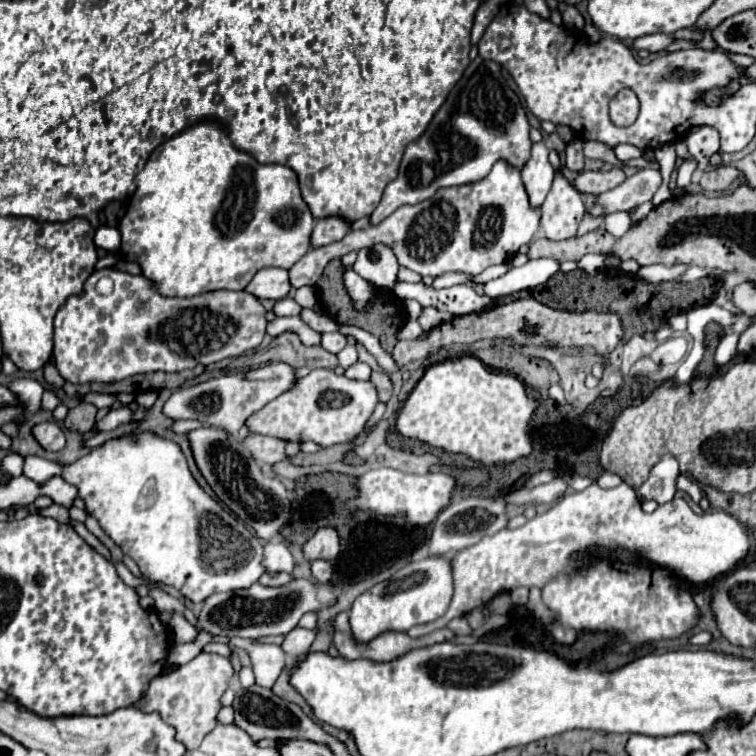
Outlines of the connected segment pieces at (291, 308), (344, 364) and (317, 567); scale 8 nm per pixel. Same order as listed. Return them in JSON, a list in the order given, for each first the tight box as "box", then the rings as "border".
[{"box":[272,297,302,317],"border":[[[284,297],[284,299],[278,299],[278,301],[276,301],[276,305],[272,307],[272,313],[274,313],[276,317],[286,317],[286,315],[298,315],[300,309],[302,309],[302,307],[300,307],[294,299]]]},{"box":[337,336,358,370],"border":[[[351,336],[346,337],[346,340],[347,347],[345,347],[342,352],[337,354],[339,365],[345,370],[353,365],[358,359],[358,354],[355,347],[356,340]]]},{"box":[310,561,334,583],"border":[[[314,561],[310,565],[310,571],[312,571],[312,579],[316,583],[326,583],[332,579],[332,573],[334,573],[334,565],[330,561]]]}]

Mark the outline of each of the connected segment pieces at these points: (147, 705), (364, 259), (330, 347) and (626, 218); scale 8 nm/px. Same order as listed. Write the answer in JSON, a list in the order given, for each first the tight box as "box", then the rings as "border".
[{"box":[136,653,234,749],"border":[[[200,653],[190,663],[182,665],[178,671],[160,675],[152,679],[148,693],[136,703],[144,713],[160,713],[160,717],[176,729],[176,739],[188,747],[198,749],[202,739],[216,727],[216,715],[220,711],[220,697],[226,691],[226,683],[232,677],[234,669],[226,657]]]},{"box":[354,243,398,289],"border":[[[376,243],[358,251],[354,271],[366,281],[374,283],[374,287],[378,289],[392,289],[398,273],[398,261],[390,247]]]},{"box":[320,333,346,351],"border":[[[322,333],[322,339],[320,339],[320,347],[322,349],[326,349],[326,351],[340,351],[344,345],[346,345],[344,343],[344,335],[340,335],[340,333],[324,335]]]},{"box":[604,209,634,237],"border":[[[630,209],[630,211],[616,211],[614,215],[608,215],[606,223],[604,223],[606,231],[612,233],[614,237],[622,237],[632,225],[632,219],[630,219],[632,213],[634,213],[634,209]]]}]

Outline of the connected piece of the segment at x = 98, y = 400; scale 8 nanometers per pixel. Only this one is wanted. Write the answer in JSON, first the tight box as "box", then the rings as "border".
{"box":[83,393,117,409],"border":[[[88,393],[83,397],[83,401],[95,405],[98,409],[111,406],[117,401],[116,395]]]}

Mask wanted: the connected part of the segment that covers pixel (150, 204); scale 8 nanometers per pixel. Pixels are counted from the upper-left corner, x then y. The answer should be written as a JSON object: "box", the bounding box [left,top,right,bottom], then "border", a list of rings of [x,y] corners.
{"box":[118,123,314,297],"border":[[[198,123],[188,127],[186,131],[170,137],[168,141],[164,141],[148,159],[146,167],[136,175],[136,193],[130,197],[128,201],[127,213],[124,219],[118,225],[118,231],[122,233],[122,247],[120,253],[124,255],[126,261],[134,261],[142,267],[142,273],[152,279],[158,287],[158,291],[162,295],[168,297],[194,297],[194,295],[202,295],[208,291],[216,291],[216,289],[230,289],[230,291],[242,291],[250,279],[256,275],[258,269],[264,267],[284,267],[290,269],[302,255],[306,255],[310,251],[310,235],[312,235],[312,227],[314,227],[314,215],[310,213],[310,207],[306,207],[300,187],[298,187],[298,177],[292,169],[284,167],[284,165],[260,165],[256,163],[256,159],[244,151],[238,151],[230,139],[228,133],[222,125],[218,123]]]}

